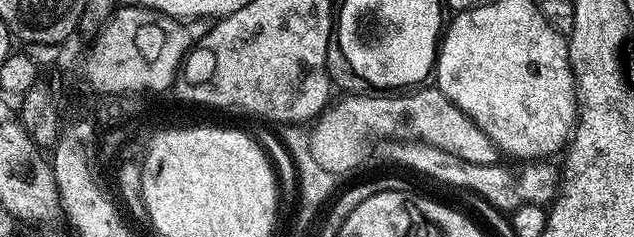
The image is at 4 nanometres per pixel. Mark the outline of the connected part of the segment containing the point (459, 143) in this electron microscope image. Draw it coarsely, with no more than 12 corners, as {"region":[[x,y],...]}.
{"region":[[438,88],[336,101],[309,135],[346,175],[353,137],[424,142],[469,164],[499,147]]}

